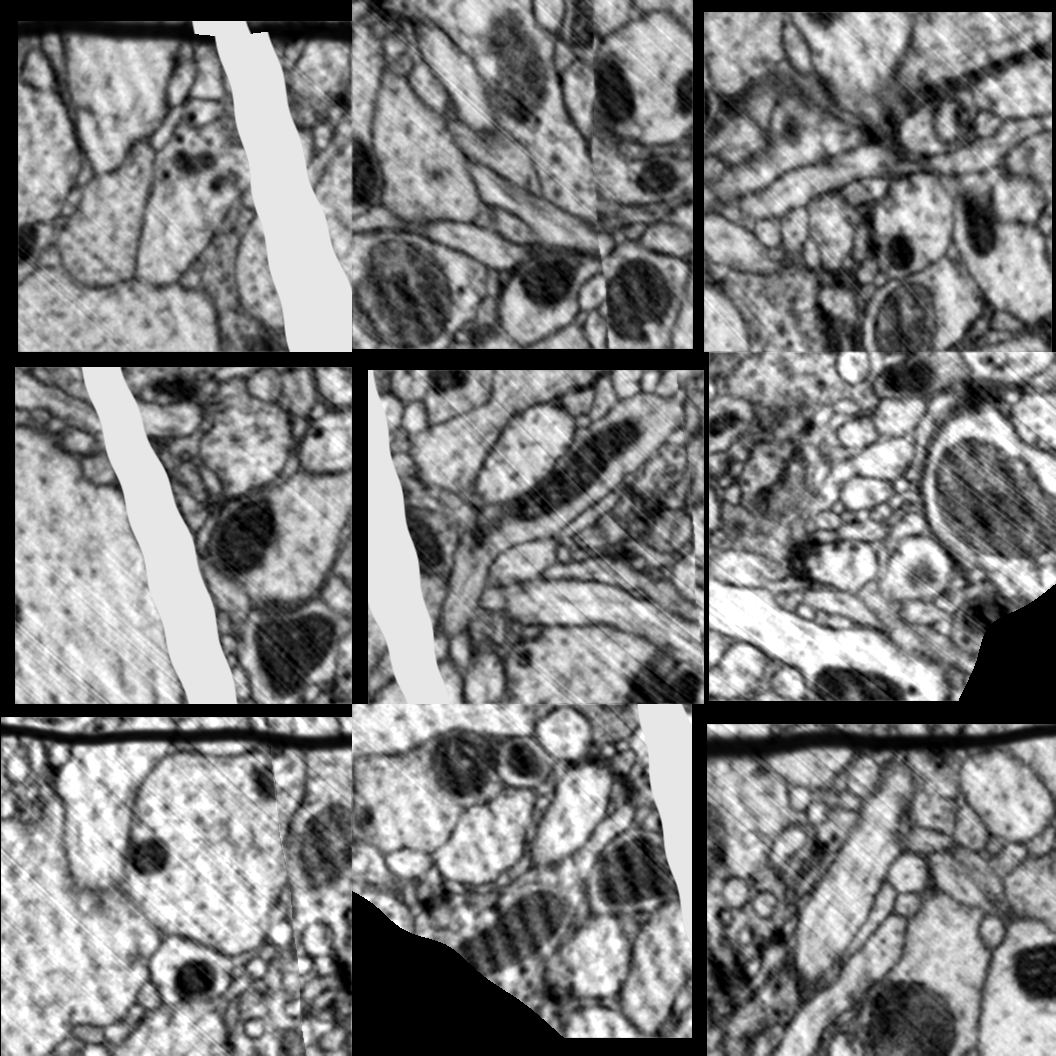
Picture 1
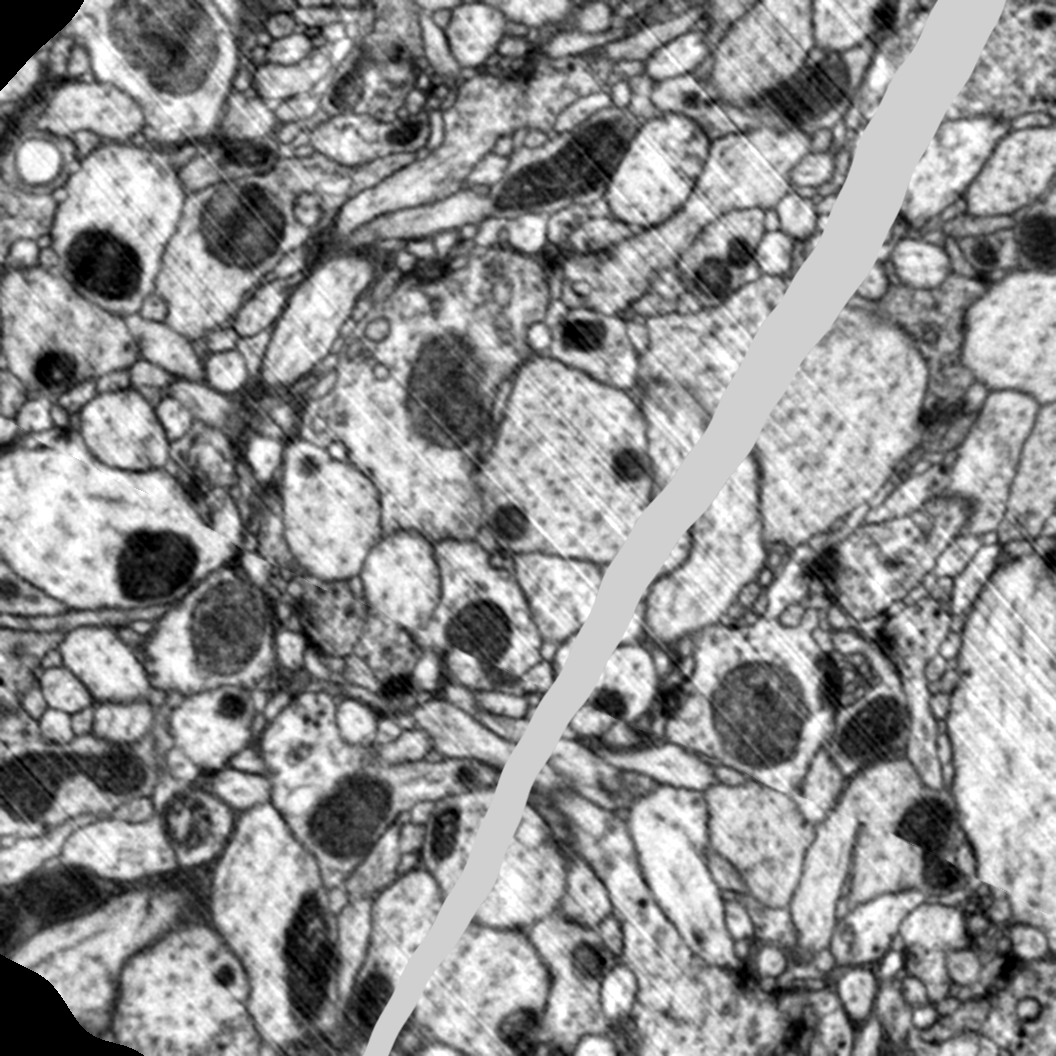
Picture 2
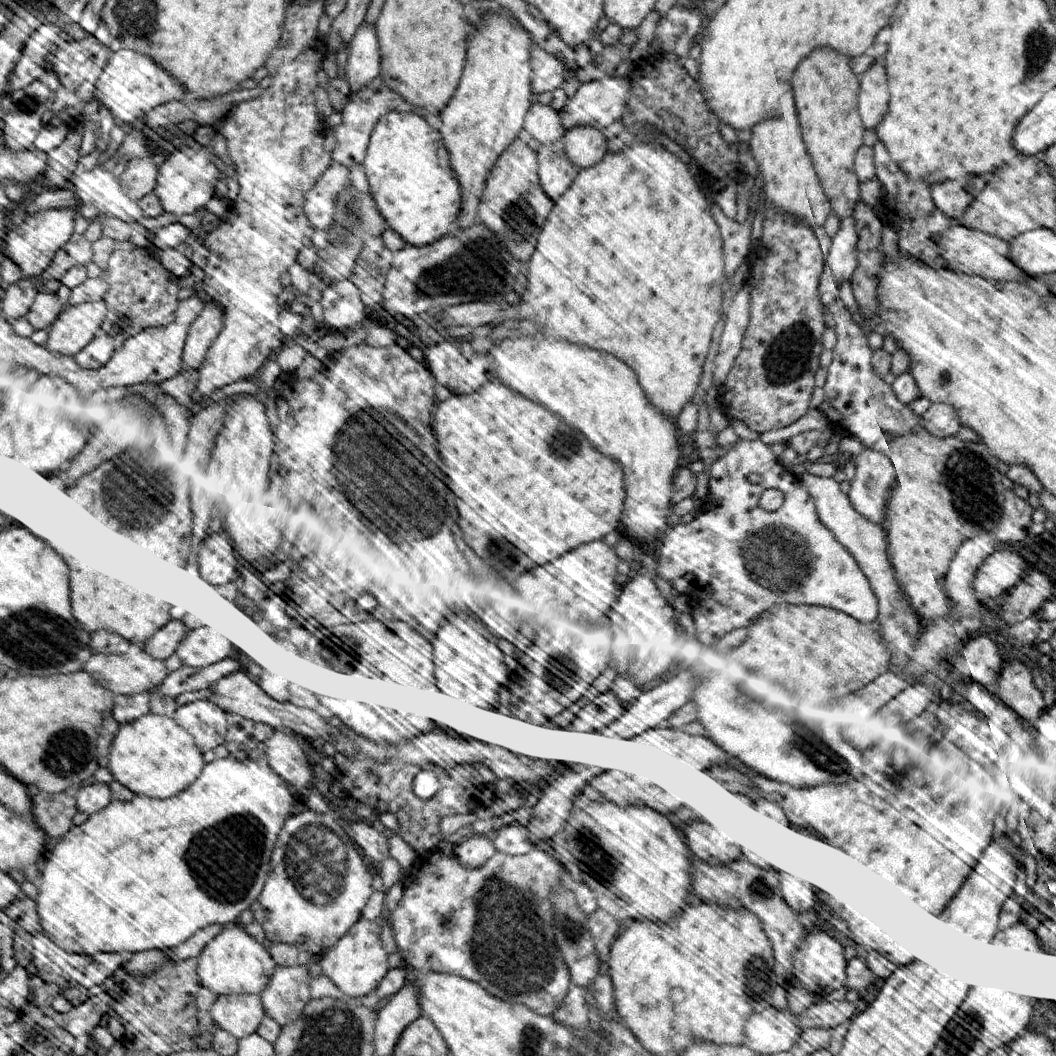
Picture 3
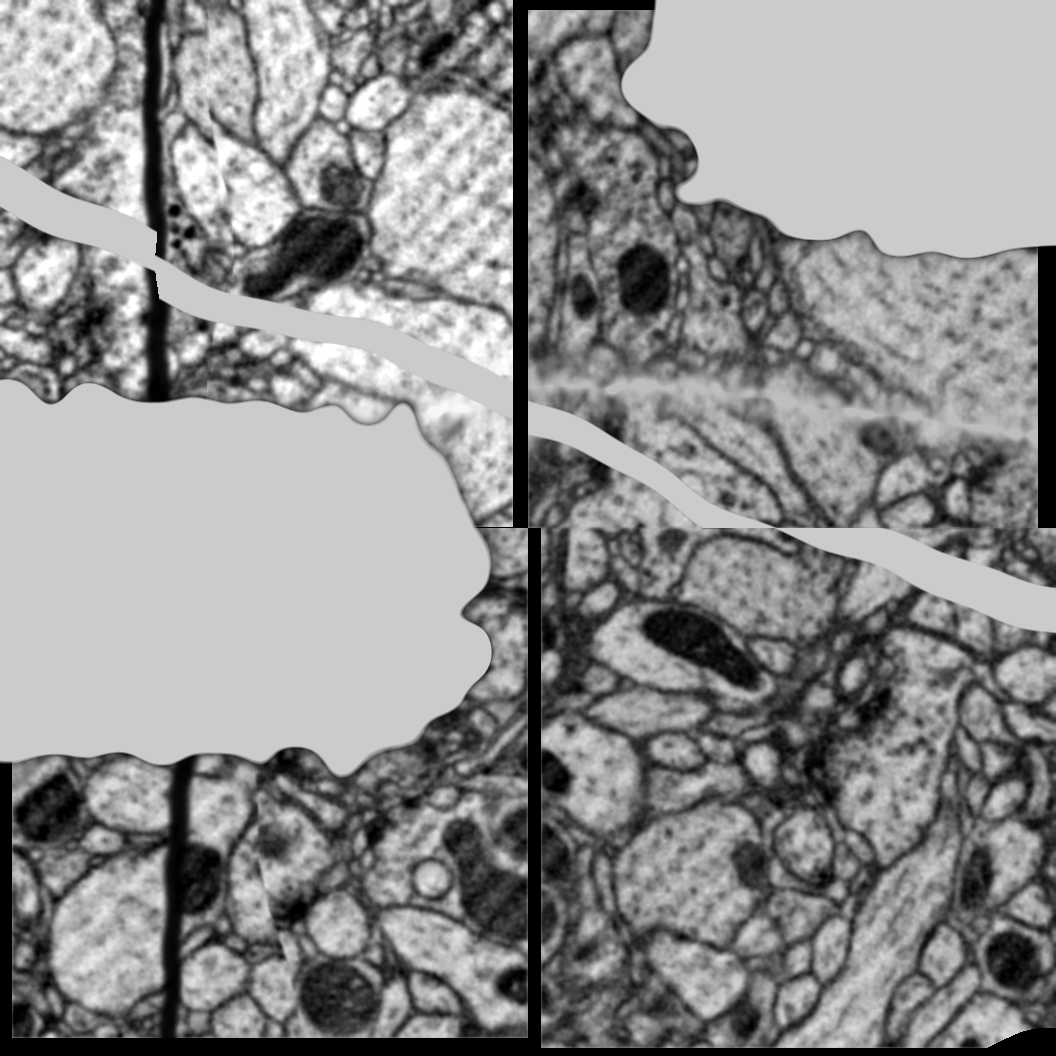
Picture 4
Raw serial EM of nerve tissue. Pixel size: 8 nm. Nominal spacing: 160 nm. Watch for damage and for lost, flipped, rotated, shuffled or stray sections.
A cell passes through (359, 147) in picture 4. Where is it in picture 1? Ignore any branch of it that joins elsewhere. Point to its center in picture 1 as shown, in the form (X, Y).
(409, 380)

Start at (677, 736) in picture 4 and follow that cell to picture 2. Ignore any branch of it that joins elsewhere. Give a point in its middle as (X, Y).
(587, 904)

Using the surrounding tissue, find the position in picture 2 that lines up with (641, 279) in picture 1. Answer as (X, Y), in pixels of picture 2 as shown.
(503, 678)

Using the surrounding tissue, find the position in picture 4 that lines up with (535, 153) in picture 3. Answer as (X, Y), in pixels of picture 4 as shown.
(347, 144)

